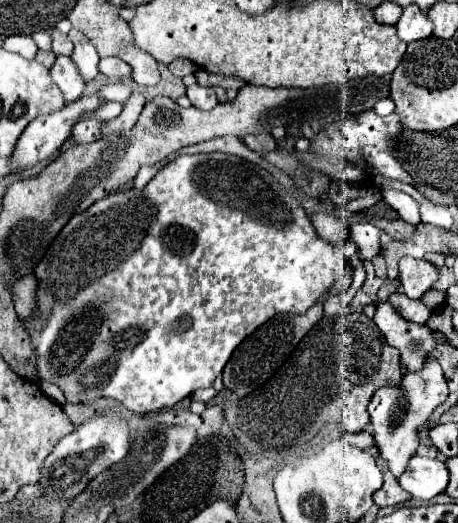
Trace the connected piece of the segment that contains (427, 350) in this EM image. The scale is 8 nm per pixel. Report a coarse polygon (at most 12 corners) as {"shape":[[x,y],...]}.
{"shape":[[378,302],[374,322],[418,372],[436,348],[432,328],[404,320]]}

